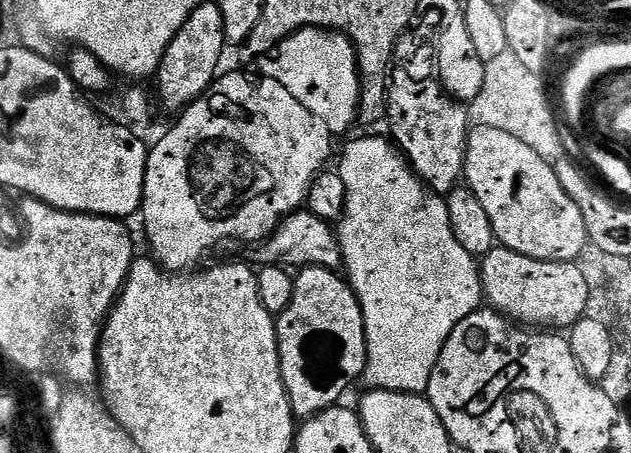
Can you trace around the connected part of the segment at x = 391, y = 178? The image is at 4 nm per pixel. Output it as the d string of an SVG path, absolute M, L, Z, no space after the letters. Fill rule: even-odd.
M365 136L362 140L353 140L345 148L341 156L339 171L345 187L345 212L336 221L335 233L341 247L341 262L343 275L349 281L349 287L357 295L359 306L363 310L363 326L367 338L367 362L365 363L364 387L369 390L383 392L416 392L425 394L429 391L431 374L435 370L435 362L439 362L439 354L451 338L451 330L463 322L471 313L478 311L483 304L481 287L481 269L478 261L459 243L459 238L451 230L451 218L447 214L445 200L438 193L430 190L409 167L408 163L399 155L398 149L388 139L380 140L377 136Z

